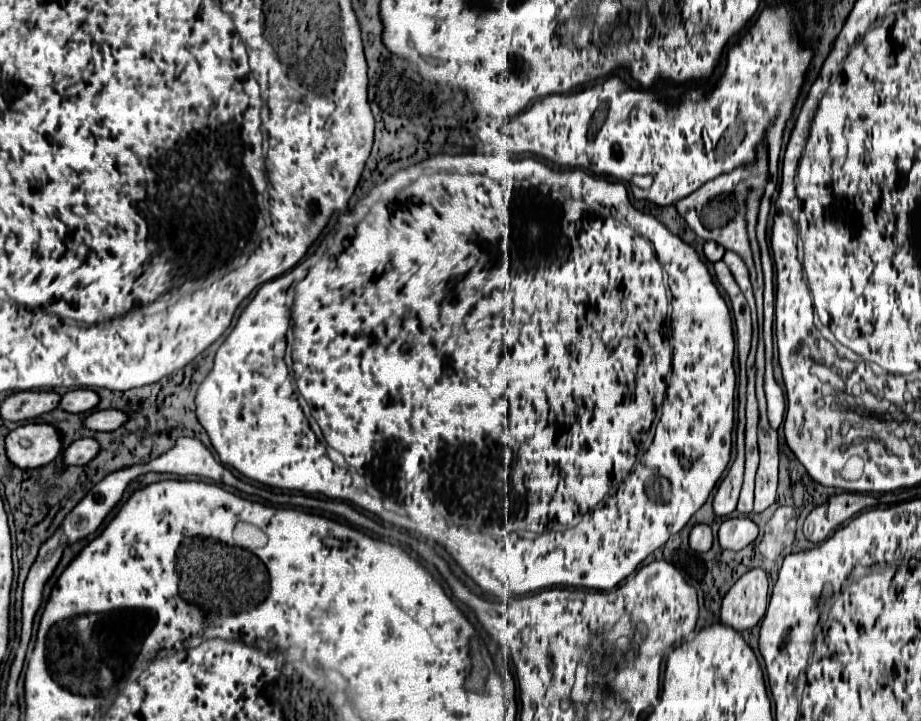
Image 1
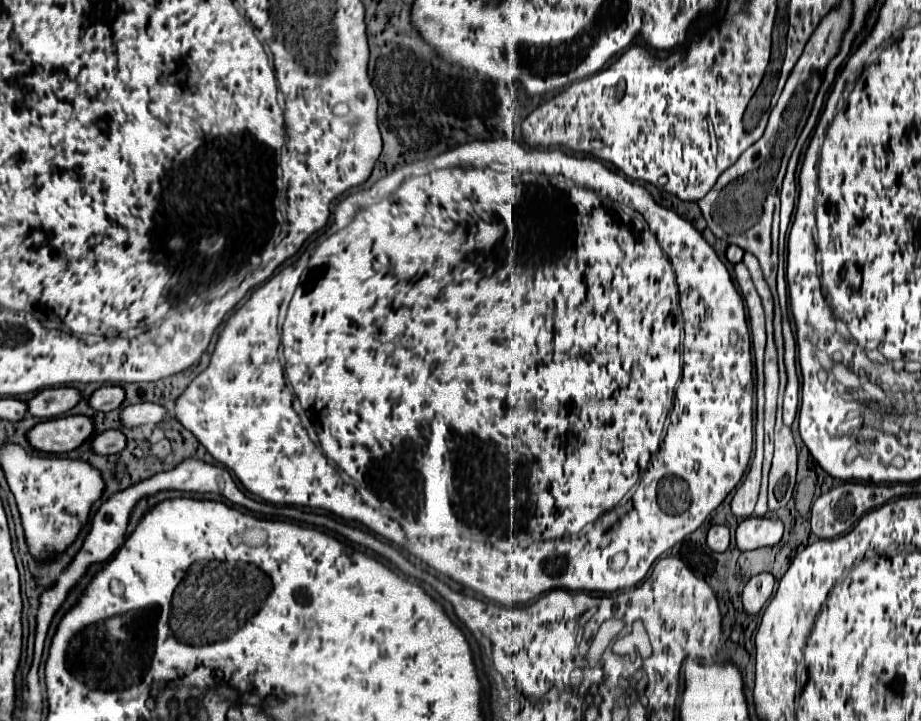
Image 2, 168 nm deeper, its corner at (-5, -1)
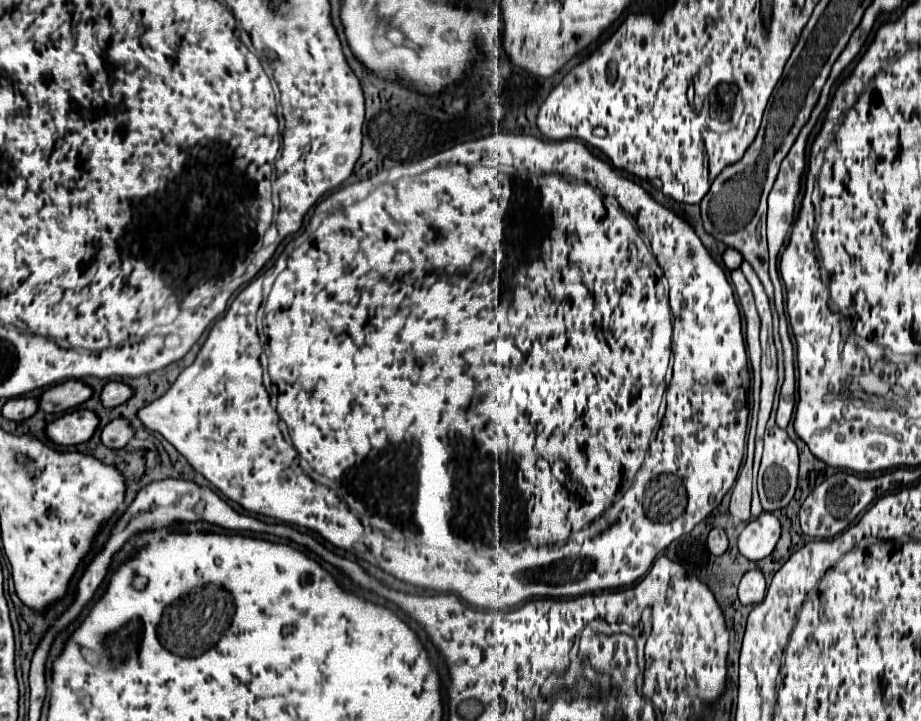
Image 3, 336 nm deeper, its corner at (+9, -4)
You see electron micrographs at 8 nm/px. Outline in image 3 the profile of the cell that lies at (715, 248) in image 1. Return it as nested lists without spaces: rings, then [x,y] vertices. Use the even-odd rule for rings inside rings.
[[[727,248],[725,254],[723,254],[723,262],[725,262],[725,266],[729,270],[737,270],[741,266],[741,262],[743,262],[743,256],[741,256],[741,252],[737,252],[733,248]]]

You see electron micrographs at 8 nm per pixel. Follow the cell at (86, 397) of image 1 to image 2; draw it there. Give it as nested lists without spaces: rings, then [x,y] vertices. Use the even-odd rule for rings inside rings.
[[[107,385],[107,387],[99,387],[97,391],[91,393],[89,397],[89,407],[95,411],[113,411],[117,409],[125,399],[125,393],[121,387],[117,385]]]

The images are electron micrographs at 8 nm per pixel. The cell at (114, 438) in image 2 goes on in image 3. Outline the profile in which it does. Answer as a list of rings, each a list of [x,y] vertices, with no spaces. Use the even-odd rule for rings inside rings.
[[[117,418],[101,430],[101,442],[107,448],[125,448],[131,438],[133,438],[133,428],[131,422],[125,418]]]

